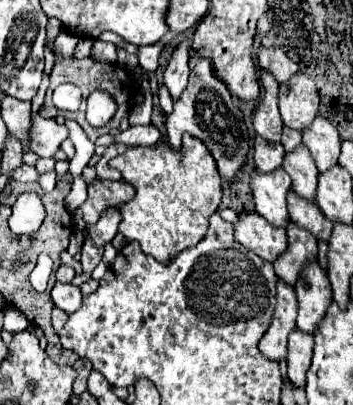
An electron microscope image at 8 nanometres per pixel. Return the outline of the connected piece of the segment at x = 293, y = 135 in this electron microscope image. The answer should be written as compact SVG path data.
M285 128L283 130L281 144L285 146L285 152L293 152L301 142L303 142L303 138L301 138L301 134L297 130L291 130L291 128Z

